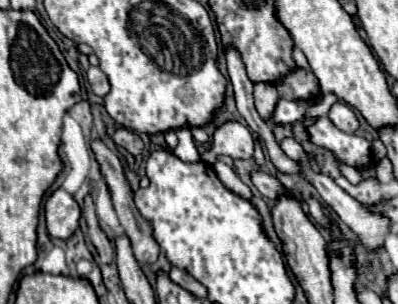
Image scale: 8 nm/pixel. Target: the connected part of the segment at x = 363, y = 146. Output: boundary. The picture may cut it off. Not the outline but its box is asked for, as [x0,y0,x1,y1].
[305,117,371,167]

